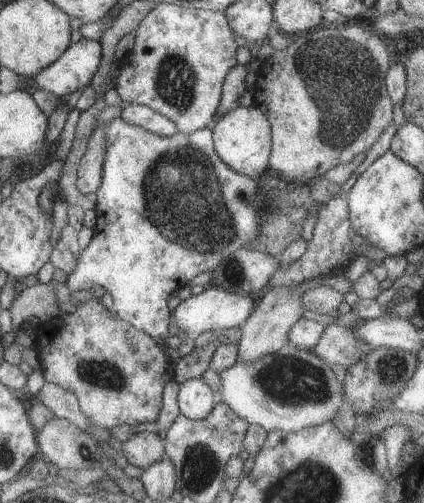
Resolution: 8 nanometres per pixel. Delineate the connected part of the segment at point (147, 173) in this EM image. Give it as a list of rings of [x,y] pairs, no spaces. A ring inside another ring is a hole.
[[[117,117],[103,128],[106,149],[101,182],[94,192],[96,223],[92,239],[80,249],[64,284],[70,293],[104,288],[112,296],[111,310],[119,319],[148,334],[175,364],[180,357],[177,349],[167,344],[170,318],[167,296],[187,286],[193,276],[213,272],[224,256],[258,237],[260,186],[257,178],[235,172],[219,158],[212,143],[212,132],[207,127],[190,135],[177,132],[173,136],[160,137]]]

